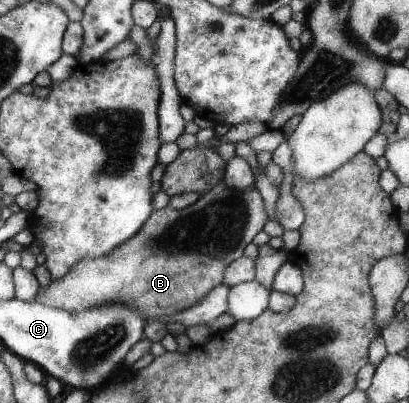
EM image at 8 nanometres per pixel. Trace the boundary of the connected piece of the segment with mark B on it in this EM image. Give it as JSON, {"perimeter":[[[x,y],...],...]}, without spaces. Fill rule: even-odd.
{"perimeter":[[[223,183],[218,184],[185,209],[168,205],[153,212],[141,231],[118,245],[107,257],[86,257],[63,277],[52,280],[47,288],[40,286],[33,302],[68,312],[81,312],[111,302],[128,302],[142,318],[182,312],[203,301],[215,287],[223,283],[228,266],[243,256],[245,247],[262,231],[267,221],[263,199],[258,191],[242,194]]]}

